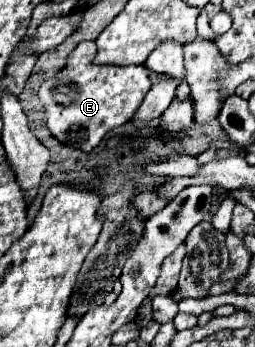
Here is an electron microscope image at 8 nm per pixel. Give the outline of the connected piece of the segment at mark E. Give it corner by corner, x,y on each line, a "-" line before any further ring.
68,61
64,69
42,83
38,99
46,113
48,131
60,143
92,151
108,131
124,125
136,115
150,87
152,81
144,65
78,65

